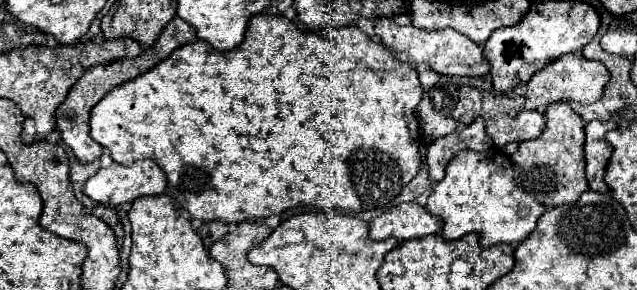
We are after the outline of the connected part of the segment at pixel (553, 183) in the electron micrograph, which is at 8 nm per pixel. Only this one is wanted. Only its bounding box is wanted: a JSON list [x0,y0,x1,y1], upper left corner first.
[510,103,588,211]

